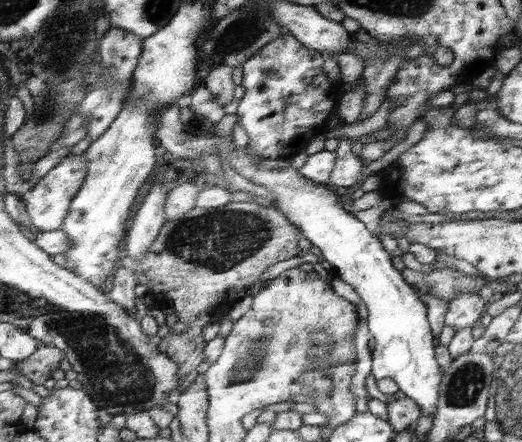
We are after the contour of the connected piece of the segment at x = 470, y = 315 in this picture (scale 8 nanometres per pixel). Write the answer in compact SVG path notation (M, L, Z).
M467 291L449 299L449 306L444 314L445 325L456 330L472 328L478 324L486 307L486 302L478 294L478 291Z

